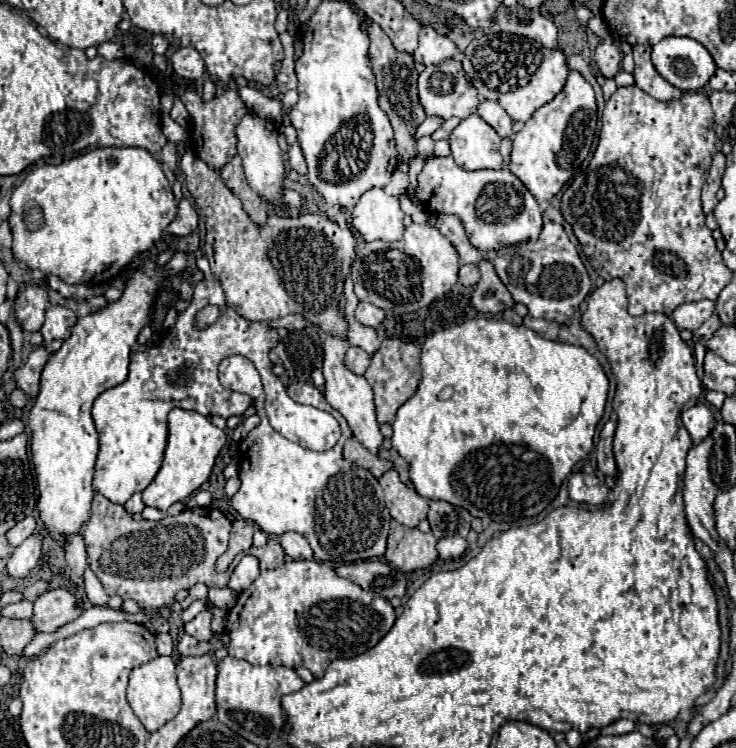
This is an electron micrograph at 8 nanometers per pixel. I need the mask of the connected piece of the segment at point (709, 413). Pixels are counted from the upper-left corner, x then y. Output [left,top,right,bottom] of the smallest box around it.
[682,404,714,444]

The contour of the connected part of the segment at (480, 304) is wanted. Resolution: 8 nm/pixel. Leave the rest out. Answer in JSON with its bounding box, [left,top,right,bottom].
[472,260,514,314]

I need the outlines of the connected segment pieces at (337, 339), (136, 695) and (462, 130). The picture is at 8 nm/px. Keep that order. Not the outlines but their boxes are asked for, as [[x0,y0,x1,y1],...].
[[324,336,384,452],[128,656,180,732],[448,114,502,170]]

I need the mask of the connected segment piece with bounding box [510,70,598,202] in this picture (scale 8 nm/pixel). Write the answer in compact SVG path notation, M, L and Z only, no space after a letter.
M570 70L566 84L556 98L536 110L524 128L514 134L510 172L522 180L538 202L550 200L562 190L562 186L574 176L578 166L590 154L596 124L598 114L594 90L580 72Z

